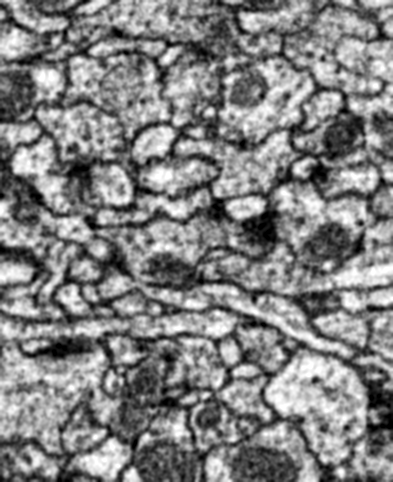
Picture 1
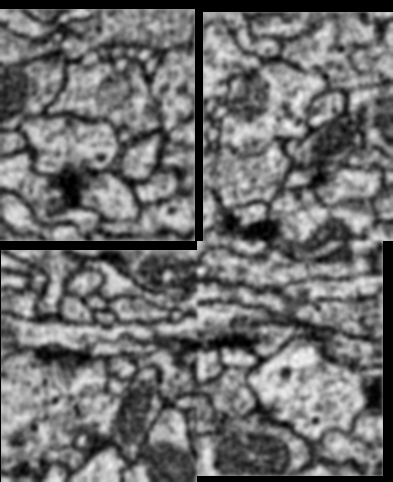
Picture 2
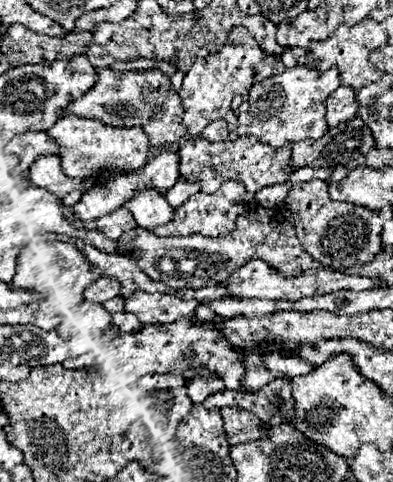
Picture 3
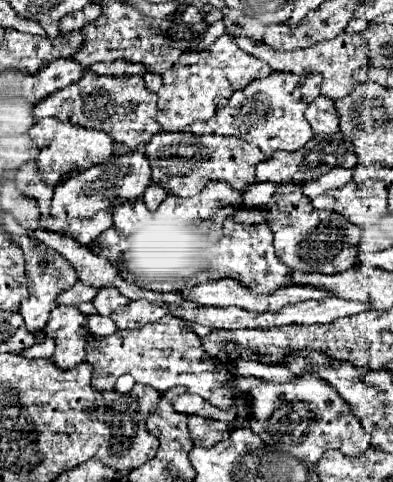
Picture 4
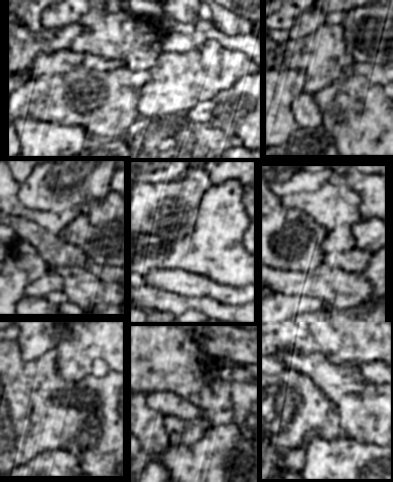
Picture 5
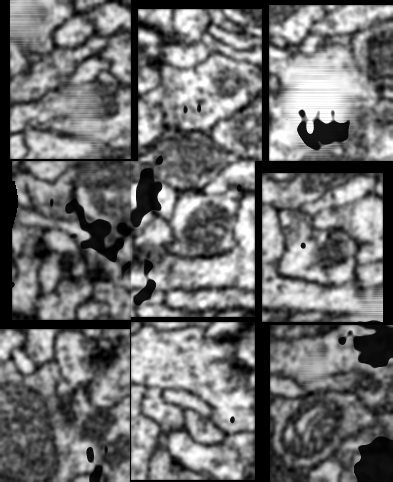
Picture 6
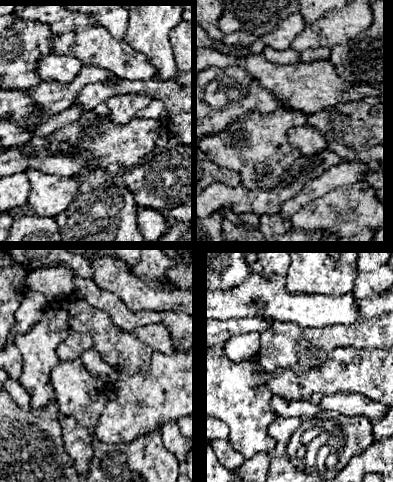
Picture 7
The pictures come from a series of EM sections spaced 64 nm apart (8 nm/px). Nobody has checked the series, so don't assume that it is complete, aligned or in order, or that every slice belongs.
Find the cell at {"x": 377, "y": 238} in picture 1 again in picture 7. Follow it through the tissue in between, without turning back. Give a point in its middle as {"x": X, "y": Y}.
{"x": 366, "y": 261}

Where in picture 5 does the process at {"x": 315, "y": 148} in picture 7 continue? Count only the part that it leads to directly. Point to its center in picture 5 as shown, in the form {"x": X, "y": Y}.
{"x": 306, "y": 113}

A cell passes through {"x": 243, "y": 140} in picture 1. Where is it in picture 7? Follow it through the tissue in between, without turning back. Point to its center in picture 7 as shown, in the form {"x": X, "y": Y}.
{"x": 255, "y": 146}

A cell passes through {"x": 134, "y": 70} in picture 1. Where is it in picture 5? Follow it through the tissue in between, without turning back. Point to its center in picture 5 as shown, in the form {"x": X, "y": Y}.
{"x": 109, "y": 103}

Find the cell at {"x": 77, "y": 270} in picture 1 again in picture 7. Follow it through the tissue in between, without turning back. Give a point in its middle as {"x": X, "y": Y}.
{"x": 74, "y": 346}

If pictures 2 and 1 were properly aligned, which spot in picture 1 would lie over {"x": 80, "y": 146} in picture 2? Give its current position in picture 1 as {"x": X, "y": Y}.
{"x": 91, "y": 142}

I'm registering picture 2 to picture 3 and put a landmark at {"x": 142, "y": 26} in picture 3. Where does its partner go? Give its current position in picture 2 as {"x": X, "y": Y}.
{"x": 111, "y": 22}

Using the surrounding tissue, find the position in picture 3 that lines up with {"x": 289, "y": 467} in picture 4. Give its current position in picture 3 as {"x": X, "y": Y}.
{"x": 324, "y": 464}

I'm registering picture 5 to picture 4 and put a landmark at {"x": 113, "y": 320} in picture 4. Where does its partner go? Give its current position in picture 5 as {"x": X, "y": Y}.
{"x": 85, "y": 301}

